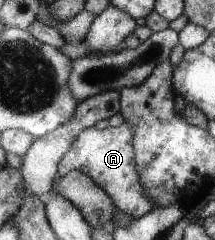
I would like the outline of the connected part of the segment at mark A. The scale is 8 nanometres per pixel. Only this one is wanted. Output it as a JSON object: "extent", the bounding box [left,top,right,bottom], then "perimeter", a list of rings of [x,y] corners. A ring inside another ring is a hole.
{"extent":[57,123,154,220],"perimeter":[[[123,123],[120,126],[108,126],[98,130],[94,126],[85,129],[72,142],[57,167],[58,177],[69,171],[78,170],[89,175],[99,185],[120,212],[131,215],[135,220],[146,215],[154,203],[145,193],[143,183],[140,183],[139,173],[135,164],[135,147],[131,127]]]}

